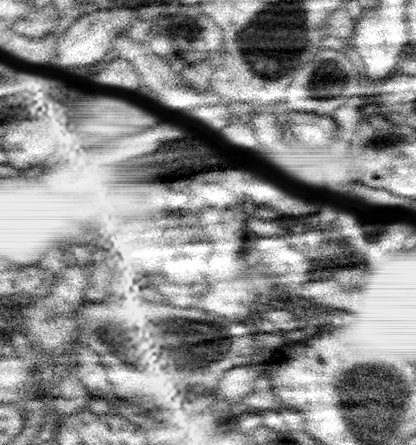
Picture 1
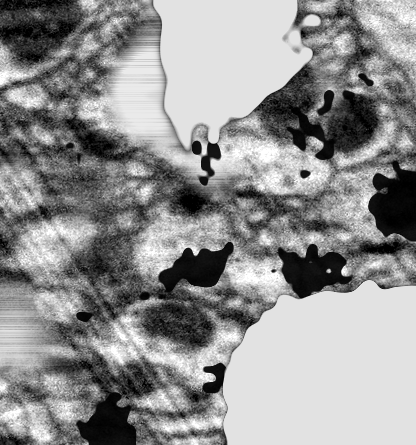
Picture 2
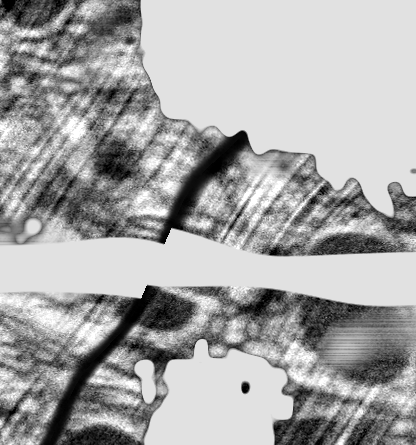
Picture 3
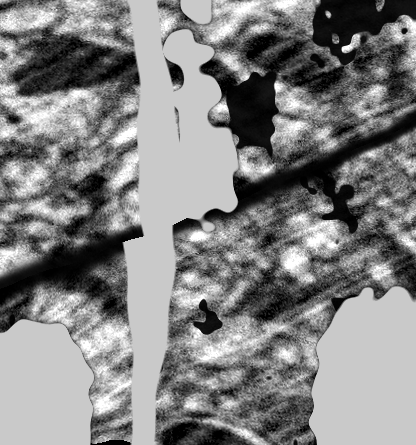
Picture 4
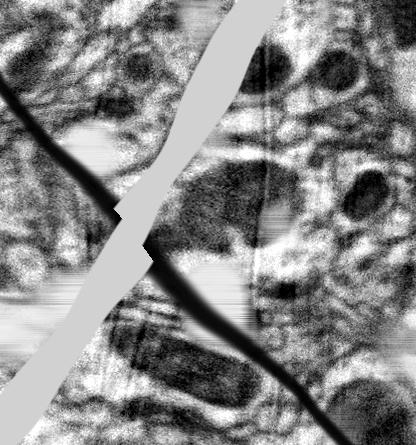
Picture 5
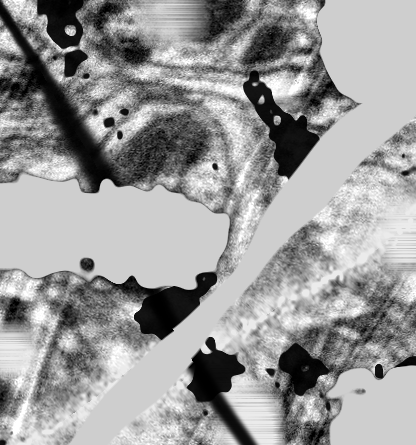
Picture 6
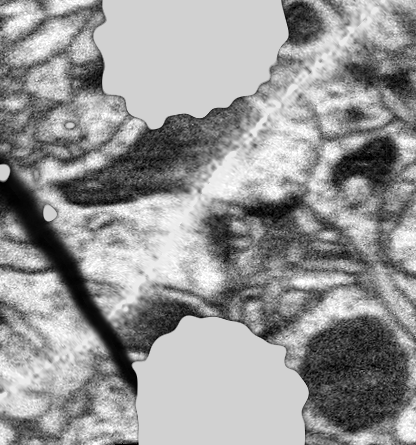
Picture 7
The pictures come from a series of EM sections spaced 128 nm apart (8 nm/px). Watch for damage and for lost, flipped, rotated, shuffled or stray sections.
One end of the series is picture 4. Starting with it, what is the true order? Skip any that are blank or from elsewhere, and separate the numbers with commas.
4, 6, 1, 7, 5, 3, 2

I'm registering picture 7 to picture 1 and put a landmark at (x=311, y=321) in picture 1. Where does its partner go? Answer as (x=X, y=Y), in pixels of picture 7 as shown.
(x=290, y=306)

